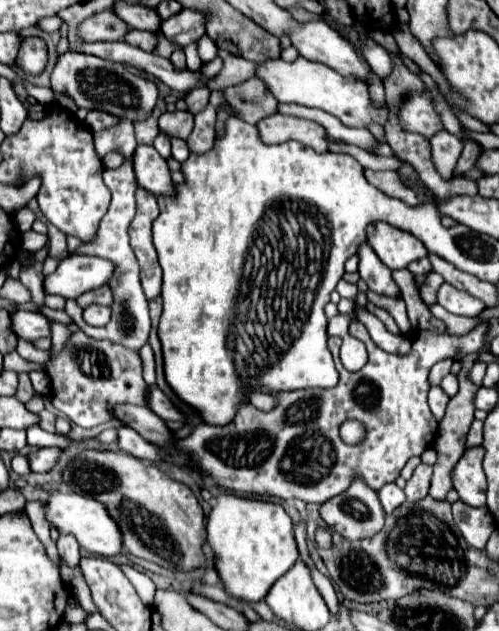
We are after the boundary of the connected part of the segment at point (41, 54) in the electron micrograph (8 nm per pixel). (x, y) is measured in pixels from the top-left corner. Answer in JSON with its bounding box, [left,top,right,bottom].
[17,37,47,75]

